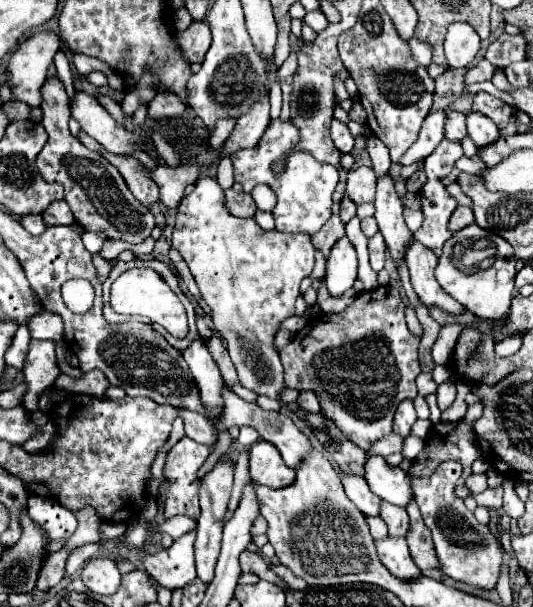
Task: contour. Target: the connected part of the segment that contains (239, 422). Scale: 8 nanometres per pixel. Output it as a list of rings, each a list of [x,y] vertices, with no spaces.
[[[226,388],[224,390],[224,426],[230,428],[234,424],[236,426],[252,426],[252,428],[256,428],[262,440],[272,442],[280,450],[286,466],[290,466],[290,468],[298,468],[300,460],[304,460],[304,456],[308,456],[308,452],[312,452],[310,440],[296,428],[296,424],[292,422],[290,416],[286,416],[282,412],[274,412],[274,410],[264,410],[256,402],[244,402],[234,392],[230,392]]]

